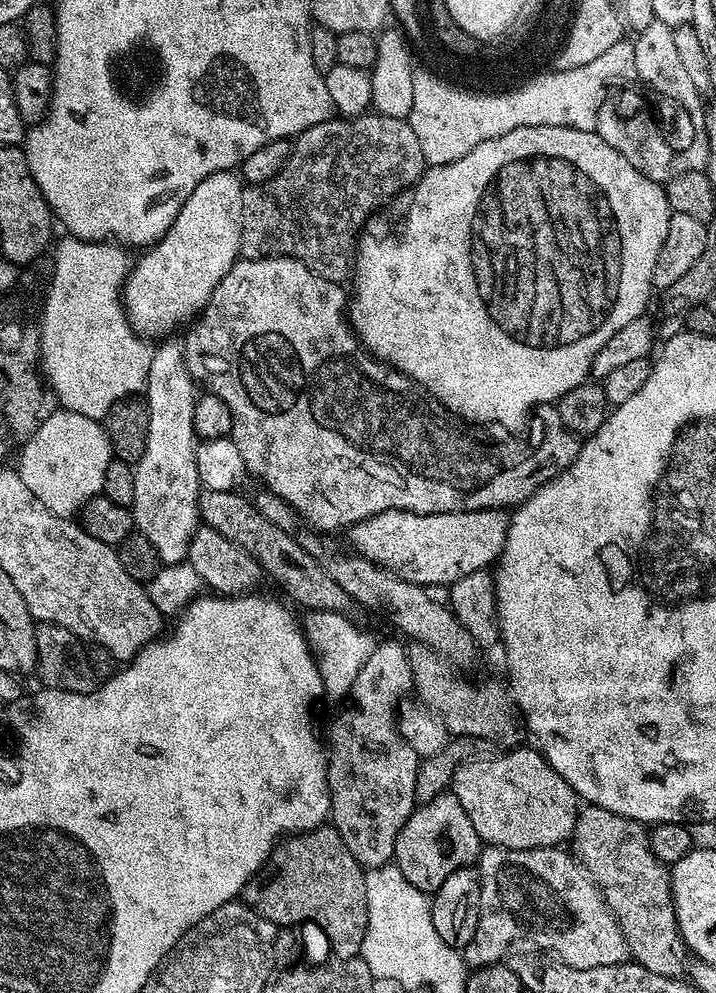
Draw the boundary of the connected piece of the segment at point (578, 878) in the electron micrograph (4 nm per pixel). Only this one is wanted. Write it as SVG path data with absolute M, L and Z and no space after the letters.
M488 846L481 851L480 921L474 938L462 948L469 969L501 963L519 940L529 940L529 945L547 950L575 968L614 966L629 959L626 938L600 887L575 855L567 856L564 851L560 846L530 850Z

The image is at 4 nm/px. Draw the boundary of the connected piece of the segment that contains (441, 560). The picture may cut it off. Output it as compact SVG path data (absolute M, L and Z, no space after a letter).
M500 508L430 514L390 509L384 513L374 514L364 521L359 521L347 529L346 535L348 535L349 541L347 540L347 543L350 545L351 551L356 552L359 556L365 556L368 560L373 560L375 564L394 574L398 574L398 578L406 578L406 582L414 582L421 586L427 586L427 584L451 586L459 582L460 579L466 578L467 575L474 574L475 571L482 570L483 567L494 562L496 552L499 552L499 548L504 545L509 519L509 513Z

